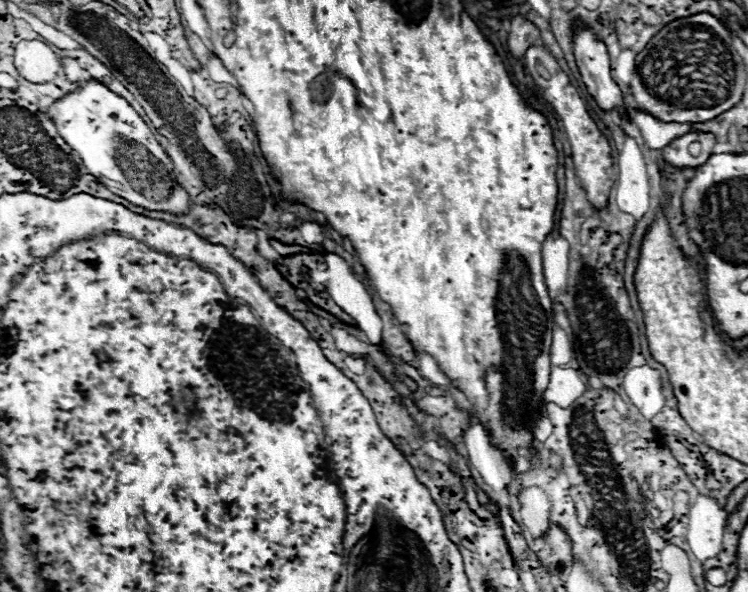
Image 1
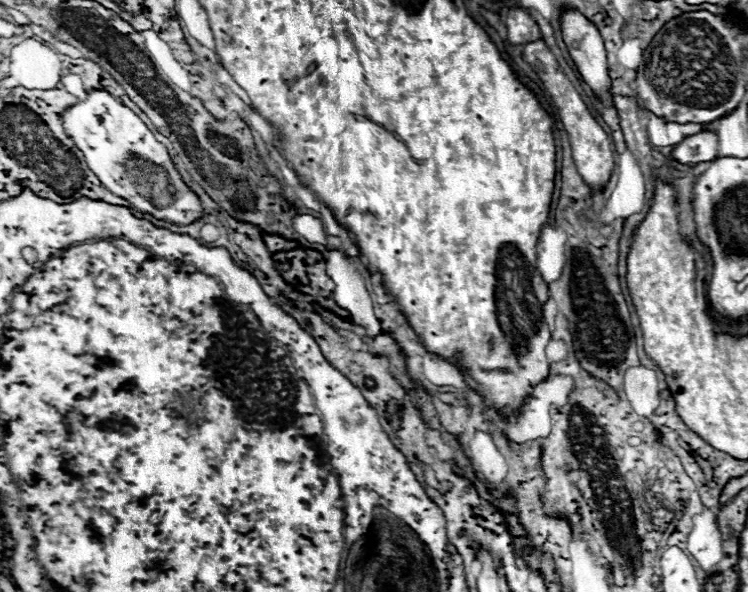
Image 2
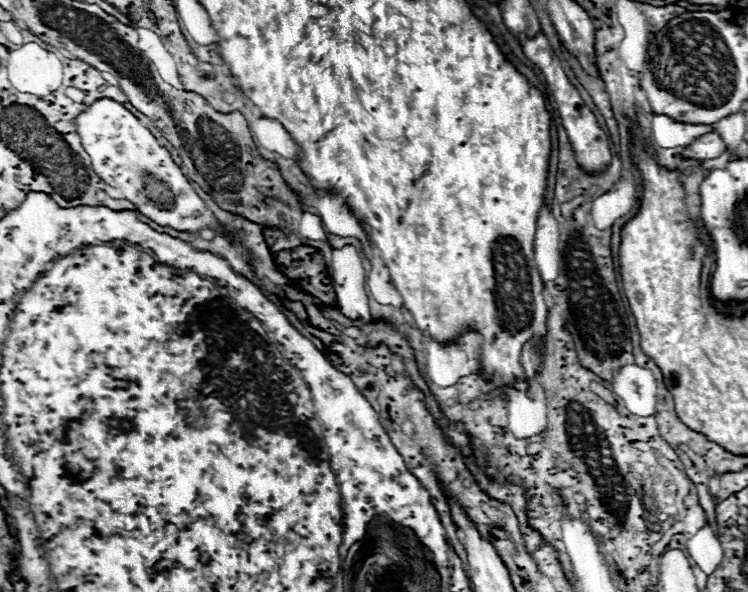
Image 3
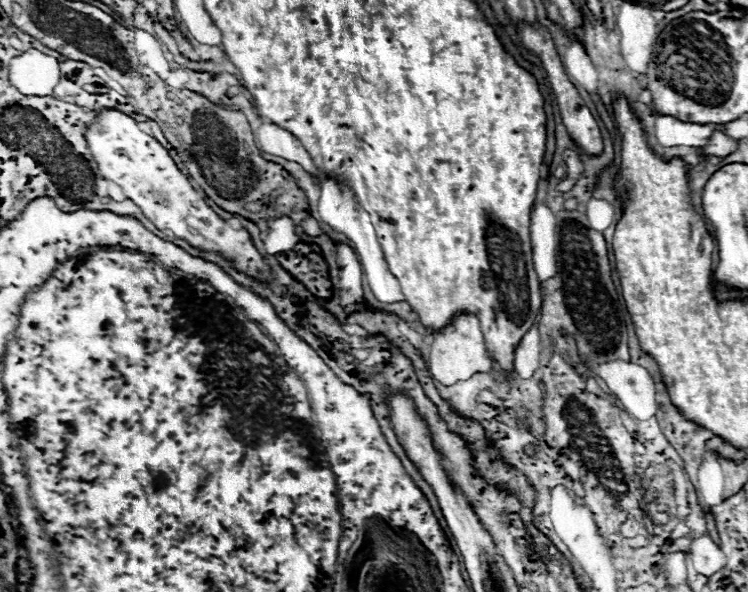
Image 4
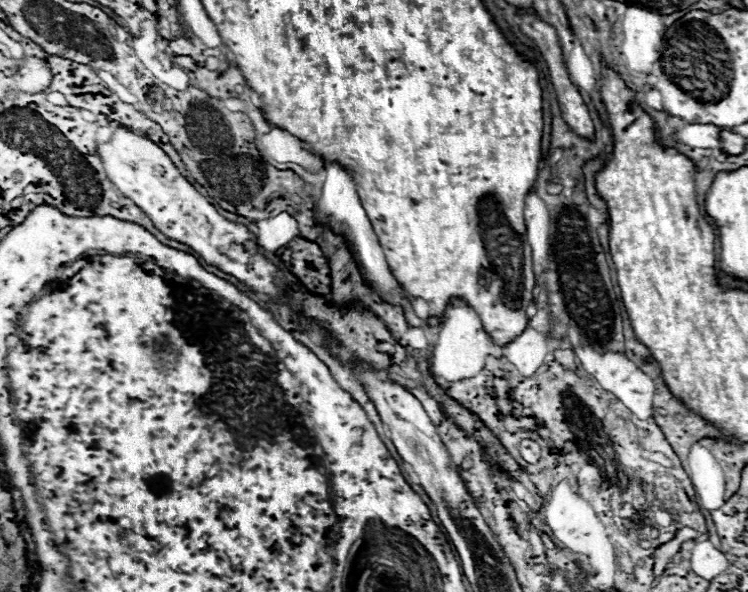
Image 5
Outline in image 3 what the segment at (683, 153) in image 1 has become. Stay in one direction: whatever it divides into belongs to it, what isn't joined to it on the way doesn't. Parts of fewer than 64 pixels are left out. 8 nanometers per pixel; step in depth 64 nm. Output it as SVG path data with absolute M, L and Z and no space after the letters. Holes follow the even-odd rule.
M708 132L700 138L696 138L692 144L684 146L684 158L692 158L692 160L712 160L718 158L724 152L724 142L720 138L720 134L716 132Z

